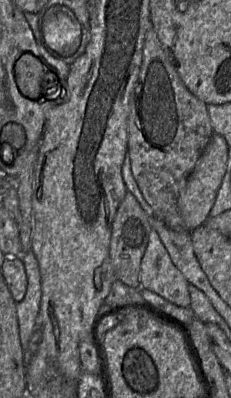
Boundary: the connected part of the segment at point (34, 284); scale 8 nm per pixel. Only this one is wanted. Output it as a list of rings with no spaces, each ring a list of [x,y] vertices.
[[[32,251],[21,255],[27,276],[27,291],[24,299],[17,303],[18,324],[24,360],[30,362],[29,342],[36,328],[42,299],[42,285],[38,261]]]

